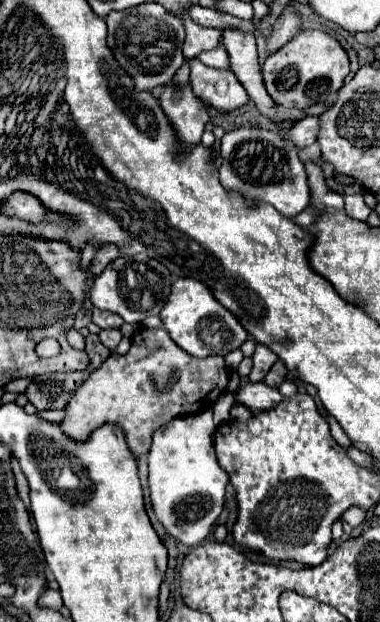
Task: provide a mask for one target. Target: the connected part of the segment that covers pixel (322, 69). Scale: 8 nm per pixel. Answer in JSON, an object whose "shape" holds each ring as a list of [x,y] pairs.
{"shape":[[[301,30],[281,50],[271,54],[263,64],[263,78],[269,96],[285,106],[305,110],[319,102],[325,102],[331,90],[339,90],[349,74],[349,58],[341,44],[325,32]]]}

